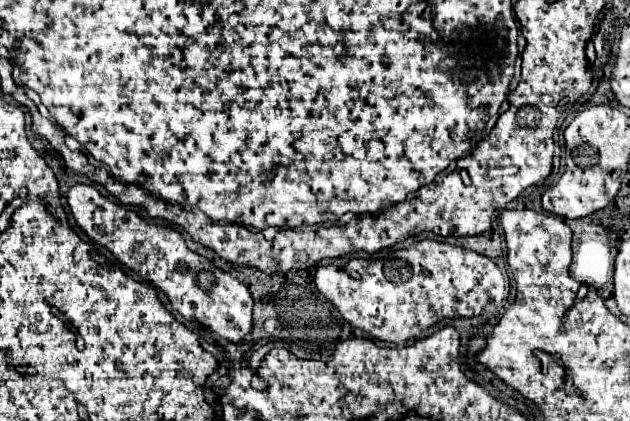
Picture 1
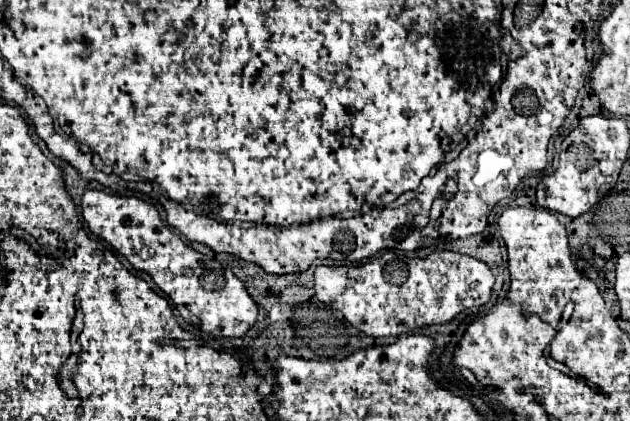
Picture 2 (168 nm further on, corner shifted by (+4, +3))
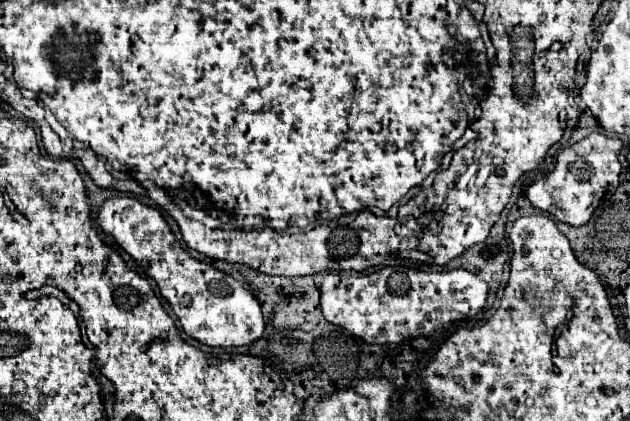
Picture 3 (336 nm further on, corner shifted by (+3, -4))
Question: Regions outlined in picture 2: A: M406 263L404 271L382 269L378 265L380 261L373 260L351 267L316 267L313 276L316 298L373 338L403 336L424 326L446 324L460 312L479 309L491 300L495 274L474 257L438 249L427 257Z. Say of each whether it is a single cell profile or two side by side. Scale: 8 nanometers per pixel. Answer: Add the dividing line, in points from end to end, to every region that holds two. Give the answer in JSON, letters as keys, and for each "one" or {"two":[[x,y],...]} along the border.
{"A":"one"}

